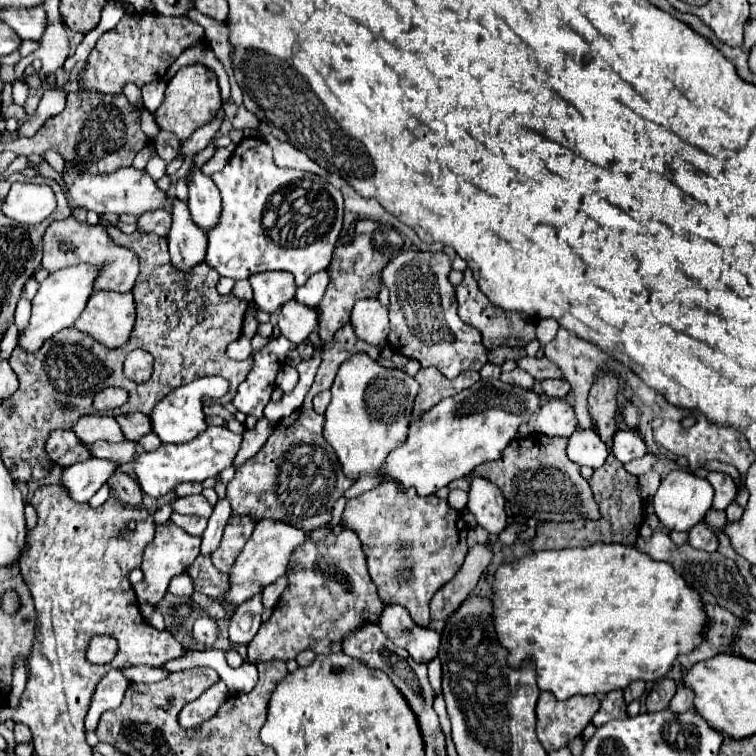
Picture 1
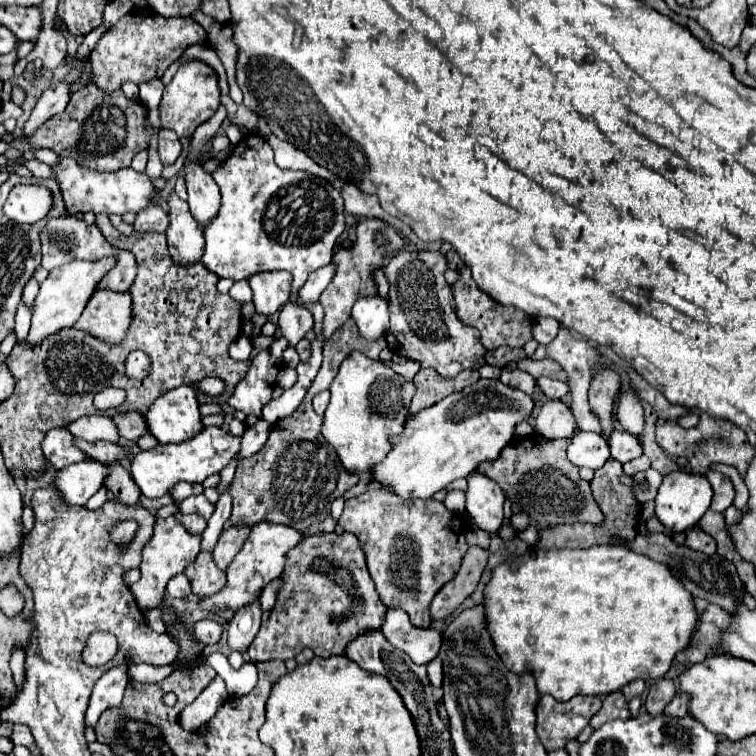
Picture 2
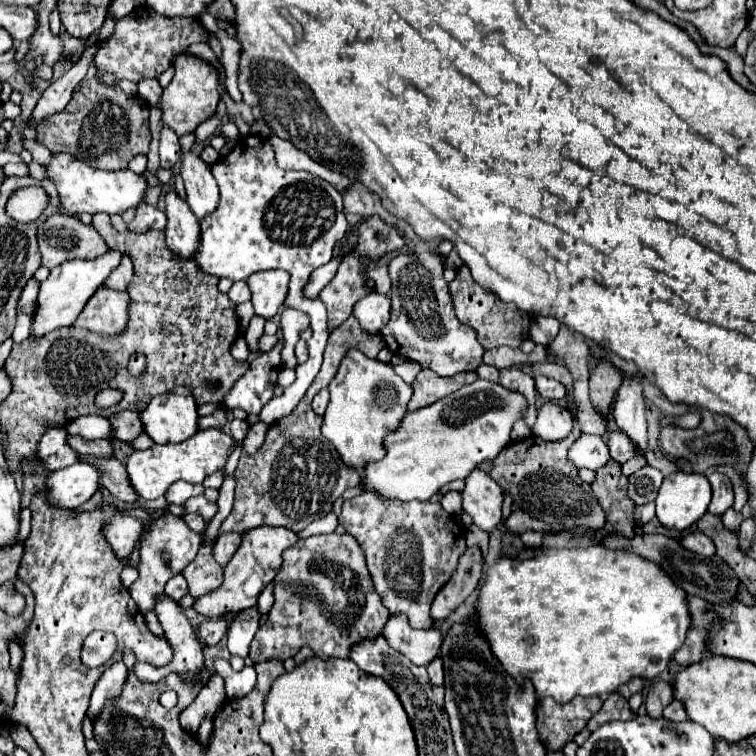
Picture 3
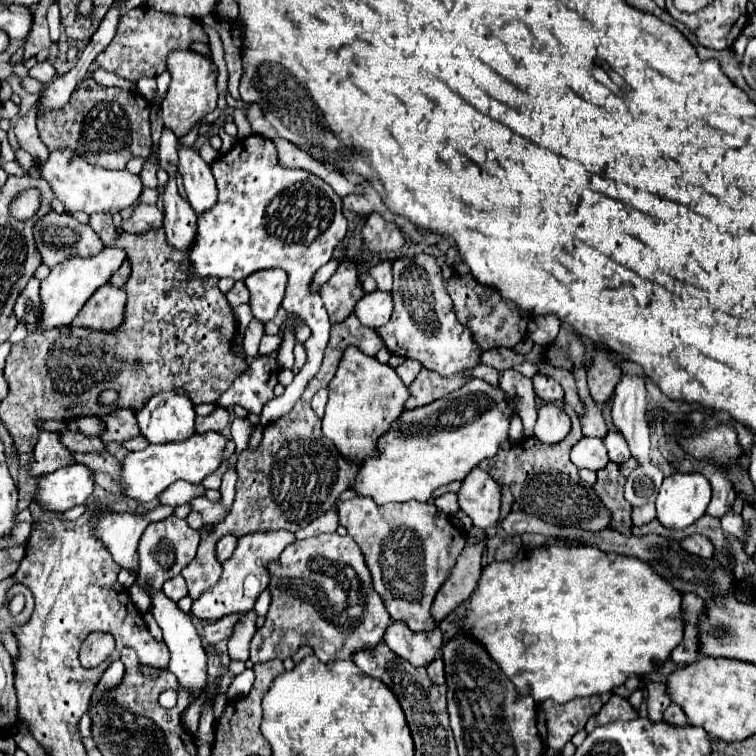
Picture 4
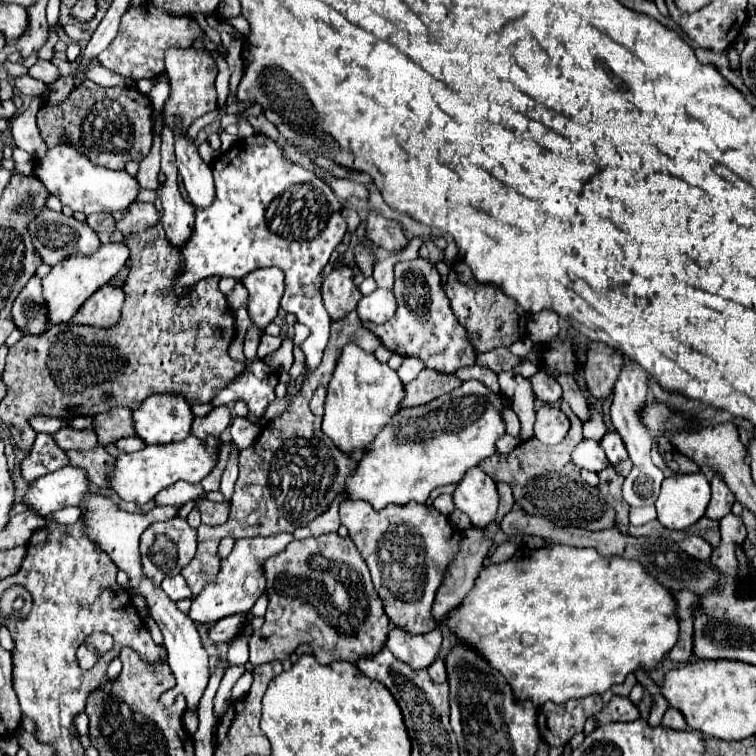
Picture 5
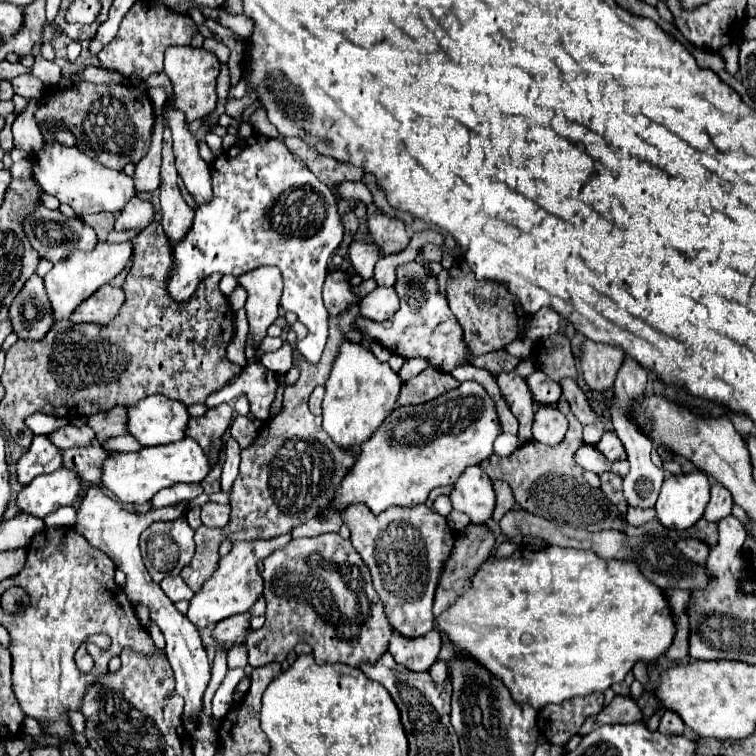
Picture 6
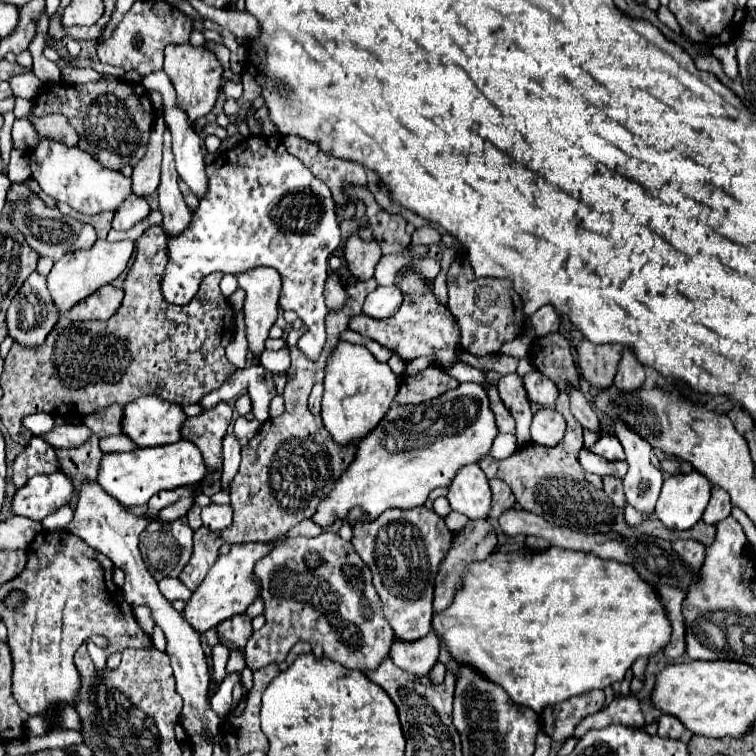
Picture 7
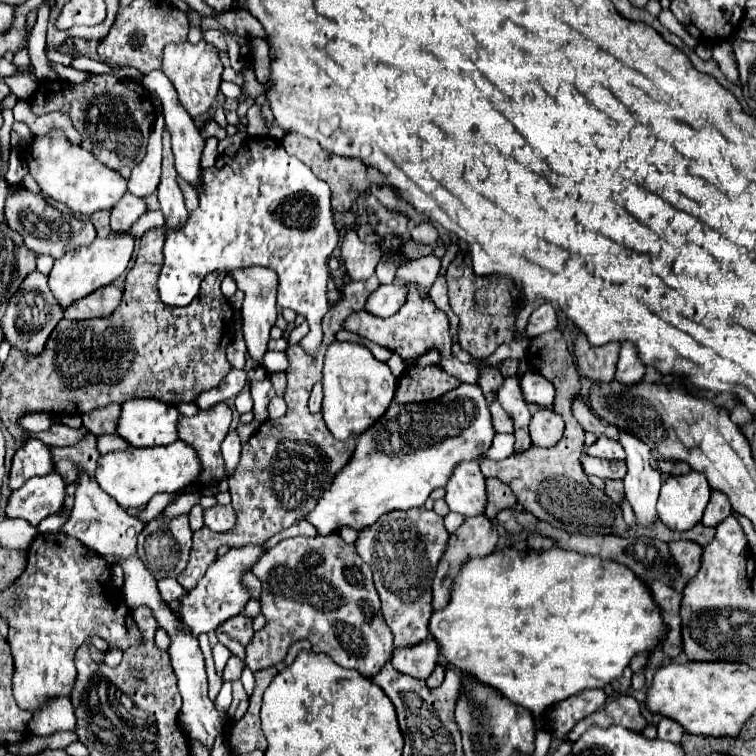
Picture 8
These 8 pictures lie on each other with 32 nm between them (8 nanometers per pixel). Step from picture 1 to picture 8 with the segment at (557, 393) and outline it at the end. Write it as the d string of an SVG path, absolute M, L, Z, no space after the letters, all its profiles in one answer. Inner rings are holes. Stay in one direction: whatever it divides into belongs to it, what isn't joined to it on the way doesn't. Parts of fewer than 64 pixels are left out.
M524 372L520 376L520 388L522 388L522 396L528 404L552 408L554 386L544 376L540 376L538 372Z

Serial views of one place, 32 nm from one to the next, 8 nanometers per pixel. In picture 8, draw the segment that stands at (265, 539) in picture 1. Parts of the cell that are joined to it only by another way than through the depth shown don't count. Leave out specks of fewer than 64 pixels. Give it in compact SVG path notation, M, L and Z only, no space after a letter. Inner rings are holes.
M252 544L248 548L230 548L228 554L218 558L212 564L212 568L206 570L204 578L196 584L196 588L192 588L188 594L184 594L180 598L180 608L176 610L176 614L178 614L180 622L190 630L192 636L216 630L222 622L226 622L228 618L232 618L244 610L244 604L250 600L250 596L242 588L240 580L242 580L244 570L250 570L250 566L262 554L264 554L264 550L260 546L252 546Z

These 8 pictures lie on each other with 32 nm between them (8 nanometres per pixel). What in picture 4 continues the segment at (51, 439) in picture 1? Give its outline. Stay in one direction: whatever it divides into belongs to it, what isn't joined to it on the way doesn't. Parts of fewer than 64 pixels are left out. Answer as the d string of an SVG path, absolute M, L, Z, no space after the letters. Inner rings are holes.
M40 432L38 442L32 452L32 460L28 462L26 470L28 476L44 476L58 468L72 464L70 450L62 448L60 440L56 440L58 432Z

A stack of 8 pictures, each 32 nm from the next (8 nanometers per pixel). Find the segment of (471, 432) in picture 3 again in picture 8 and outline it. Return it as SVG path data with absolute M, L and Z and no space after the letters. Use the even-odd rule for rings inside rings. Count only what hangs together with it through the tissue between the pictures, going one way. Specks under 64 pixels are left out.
M460 384L456 390L446 392L444 396L428 402L416 402L416 404L396 404L392 402L388 410L362 432L356 440L356 448L348 464L334 476L332 486L318 498L318 504L314 510L304 514L304 520L308 520L320 536L330 536L334 532L340 532L342 528L362 530L372 526L384 512L392 510L410 510L416 506L424 506L430 492L434 488L440 488L452 468L460 460L472 460L486 452L486 448L492 444L494 438L492 418L490 410L486 406L484 394L478 384Z

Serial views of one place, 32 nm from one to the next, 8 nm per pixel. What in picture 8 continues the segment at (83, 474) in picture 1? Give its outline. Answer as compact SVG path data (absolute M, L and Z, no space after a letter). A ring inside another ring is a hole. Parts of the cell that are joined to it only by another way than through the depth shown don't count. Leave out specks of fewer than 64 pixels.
M58 474L30 478L22 488L12 490L4 514L6 518L24 518L32 526L38 526L46 516L62 508L64 496L66 484Z

